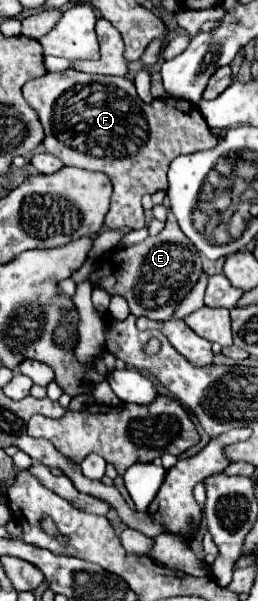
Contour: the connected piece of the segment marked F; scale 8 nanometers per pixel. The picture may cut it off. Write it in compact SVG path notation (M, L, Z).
M66 69L58 73L48 73L46 77L32 79L22 89L26 103L36 109L38 119L44 127L44 149L46 153L58 157L64 161L64 165L82 167L90 171L102 171L110 177L114 185L110 211L106 213L104 227L114 231L130 231L130 229L142 229L144 217L142 217L142 205L140 199L144 193L154 193L158 189L166 189L166 171L168 165L174 161L174 157L190 155L196 151L212 149L218 145L218 137L212 135L210 127L206 125L206 119L202 113L198 113L198 107L190 101L182 99L154 99L150 105L142 103L136 95L134 83L126 77L110 77L110 75L90 75L76 69Z

